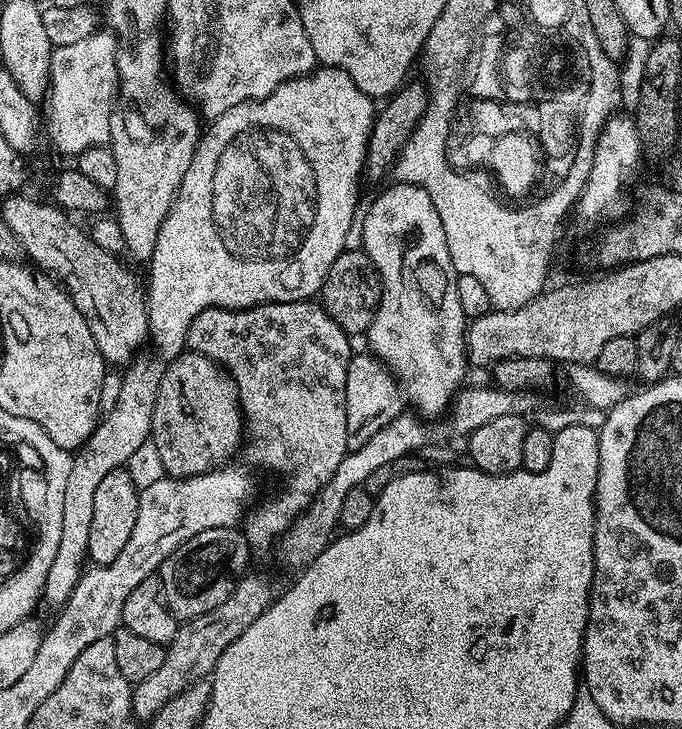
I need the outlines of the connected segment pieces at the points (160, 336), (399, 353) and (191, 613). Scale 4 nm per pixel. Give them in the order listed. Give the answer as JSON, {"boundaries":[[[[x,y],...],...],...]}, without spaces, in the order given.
{"boundaries":[[[[317,67],[307,76],[295,76],[292,80],[282,82],[269,96],[261,100],[247,100],[238,106],[230,106],[221,116],[215,117],[212,124],[207,125],[206,131],[201,135],[200,142],[196,146],[196,153],[182,178],[180,188],[176,192],[176,200],[170,206],[166,218],[162,222],[162,230],[158,230],[158,238],[154,242],[154,254],[150,261],[152,269],[148,272],[148,284],[146,280],[146,299],[148,302],[148,340],[150,348],[156,351],[160,360],[140,360],[127,365],[124,381],[116,392],[116,405],[103,413],[102,419],[96,425],[96,430],[90,434],[90,438],[80,448],[75,449],[70,475],[66,481],[66,490],[62,494],[62,526],[58,541],[58,554],[48,575],[43,593],[43,603],[64,605],[75,584],[79,582],[82,572],[85,571],[88,560],[88,543],[90,542],[90,517],[94,515],[94,490],[102,483],[102,478],[110,474],[110,470],[118,470],[125,467],[132,454],[138,454],[138,446],[149,443],[152,435],[152,415],[154,414],[154,402],[158,394],[158,386],[164,377],[165,362],[180,355],[185,351],[188,339],[190,322],[198,314],[202,314],[204,308],[252,308],[256,304],[289,304],[295,300],[312,300],[319,293],[324,284],[326,274],[330,266],[334,266],[334,258],[338,258],[345,251],[348,235],[352,232],[352,219],[356,216],[356,199],[360,196],[360,176],[365,175],[364,163],[368,157],[368,139],[372,133],[372,127],[376,121],[378,111],[373,97],[368,96],[358,86],[354,86],[354,78],[337,68]]],[[[396,182],[393,185],[369,206],[364,216],[362,250],[370,262],[374,262],[380,275],[380,305],[372,315],[366,341],[372,347],[369,348],[371,355],[384,362],[396,377],[407,403],[421,417],[443,417],[465,383],[464,375],[470,371],[468,352],[464,349],[466,317],[458,302],[458,274],[454,270],[454,262],[450,262],[446,230],[442,230],[442,218],[438,218],[438,210],[434,210],[430,194],[417,184]]],[[[236,526],[202,530],[202,534],[194,534],[190,542],[182,542],[182,546],[178,546],[178,550],[174,550],[158,569],[168,608],[176,615],[177,621],[193,620],[222,606],[222,602],[234,594],[241,576],[249,571],[248,555],[248,540]]]]}

